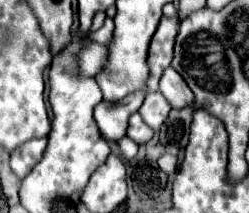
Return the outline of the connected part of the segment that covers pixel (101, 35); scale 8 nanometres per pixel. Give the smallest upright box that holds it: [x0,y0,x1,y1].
[89,17,114,46]

